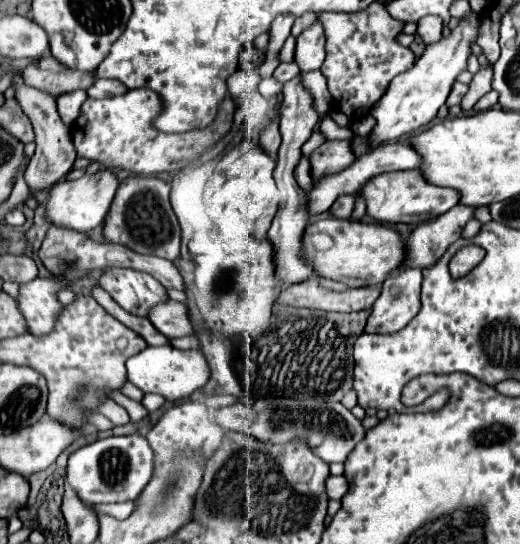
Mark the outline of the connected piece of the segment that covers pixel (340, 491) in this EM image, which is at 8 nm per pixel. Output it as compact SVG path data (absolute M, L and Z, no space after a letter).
M330 476L326 490L332 500L340 500L348 492L348 480L344 476Z

